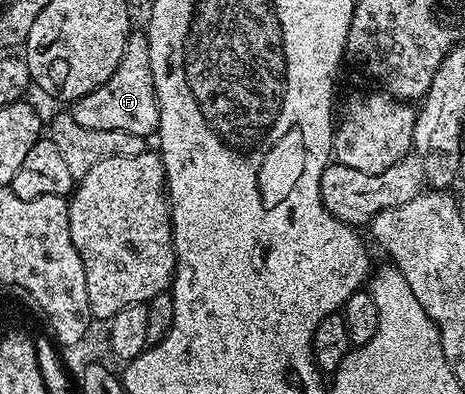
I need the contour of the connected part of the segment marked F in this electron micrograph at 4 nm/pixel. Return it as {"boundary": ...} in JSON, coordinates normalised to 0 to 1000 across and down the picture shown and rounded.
{"boundary":[[[286,79],[275,94],[275,114],[237,198],[219,208],[194,239],[185,239],[172,254],[153,266],[151,292],[168,320],[185,320],[185,330],[254,330],[271,340],[290,345],[325,348],[344,320],[344,282],[340,279],[340,249],[335,246],[335,221],[331,218],[331,188],[323,162],[323,117],[318,114],[316,89],[308,79]]]}

